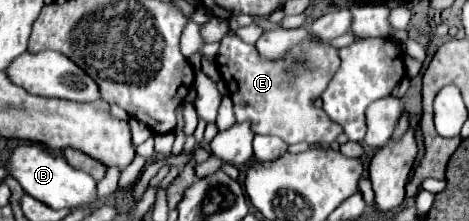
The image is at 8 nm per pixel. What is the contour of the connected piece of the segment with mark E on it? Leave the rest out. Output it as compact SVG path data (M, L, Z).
M234 32L226 34L226 44L220 44L220 50L216 54L216 66L220 76L224 78L230 98L234 102L234 114L236 122L250 122L250 128L254 134L270 134L282 138L286 144L296 142L308 142L308 144L332 144L336 136L342 132L342 126L332 122L322 108L314 104L314 100L326 90L330 78L340 66L338 50L320 42L304 42L300 46L294 46L292 54L284 60L264 60L258 56L256 48L252 44L242 42Z

